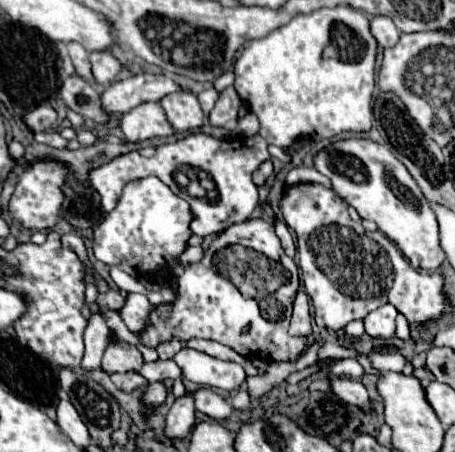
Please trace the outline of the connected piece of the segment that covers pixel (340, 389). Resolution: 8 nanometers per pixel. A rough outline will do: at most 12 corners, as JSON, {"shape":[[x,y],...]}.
{"shape":[[333,379],[333,391],[367,415],[373,401],[367,389],[353,379]]}

